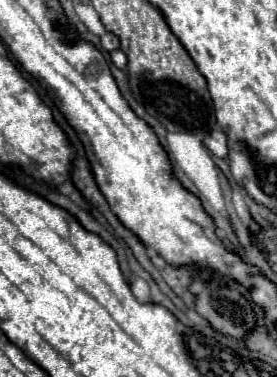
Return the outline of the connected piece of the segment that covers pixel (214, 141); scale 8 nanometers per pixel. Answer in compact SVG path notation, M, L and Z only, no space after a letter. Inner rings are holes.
M213 130L213 132L205 134L203 144L205 144L217 158L225 158L225 156L227 156L227 138L225 138L225 132Z

